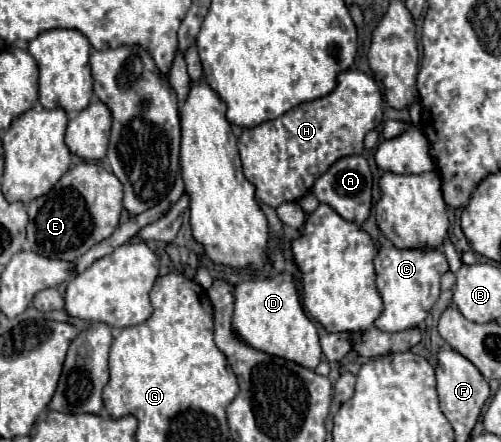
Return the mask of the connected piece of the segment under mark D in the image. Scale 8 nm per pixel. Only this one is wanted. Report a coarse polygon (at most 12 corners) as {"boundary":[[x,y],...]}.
{"boundary":[[291,273],[235,285],[233,329],[315,369],[317,329]]}

